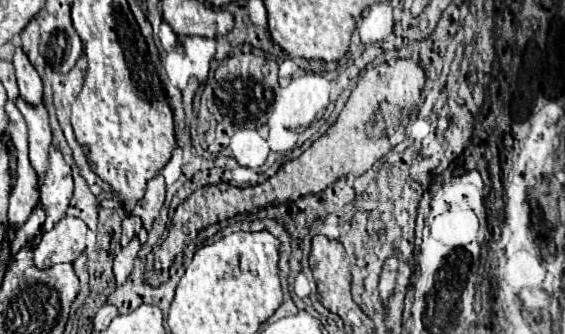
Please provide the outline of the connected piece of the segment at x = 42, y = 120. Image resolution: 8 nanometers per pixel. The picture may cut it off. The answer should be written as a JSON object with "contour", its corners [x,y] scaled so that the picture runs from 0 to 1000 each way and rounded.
{"contour":[[[39,296],[28,302],[28,320],[35,326],[35,338],[46,356],[50,404],[53,404],[50,410],[50,422],[53,422],[53,488],[74,542],[78,518],[85,506],[85,440],[92,422],[92,398],[88,398],[88,374],[85,374],[85,332],[81,332],[78,308],[67,320],[53,320]]]}

